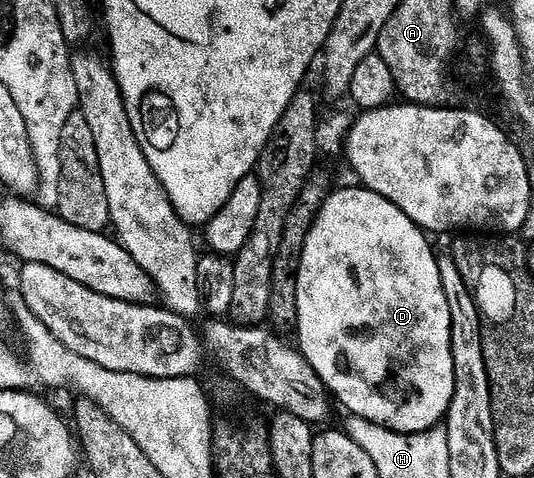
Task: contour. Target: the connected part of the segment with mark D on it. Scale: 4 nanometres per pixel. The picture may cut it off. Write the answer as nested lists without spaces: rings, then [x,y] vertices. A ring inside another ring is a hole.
[[[334,189],[330,193],[307,236],[307,244],[303,244],[303,260],[297,273],[299,320],[295,342],[307,364],[311,364],[319,380],[323,380],[325,389],[336,401],[338,398],[349,409],[348,413],[352,417],[371,420],[400,434],[418,434],[430,430],[433,426],[442,425],[455,396],[455,360],[451,352],[451,304],[447,304],[447,292],[443,292],[443,280],[439,276],[438,251],[433,250],[432,244],[429,243],[430,235],[413,223],[398,206],[391,204],[391,200],[379,196],[374,190],[356,189]]]

